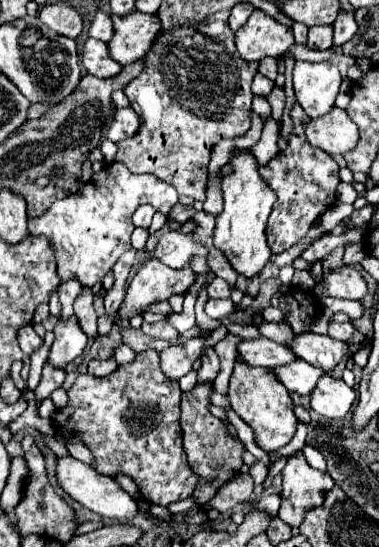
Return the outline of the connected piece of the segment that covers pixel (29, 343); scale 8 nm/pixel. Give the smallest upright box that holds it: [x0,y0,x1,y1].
[17,325,43,355]

